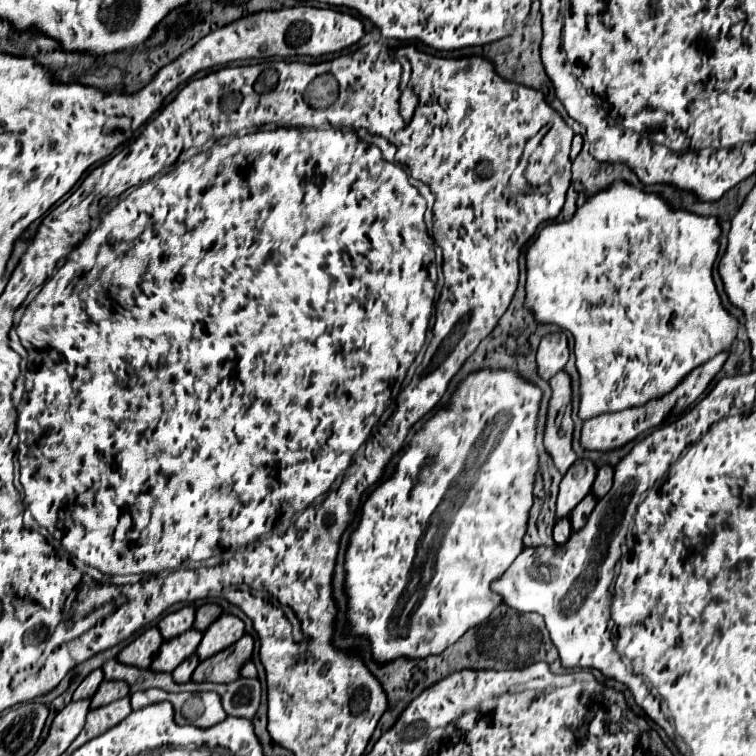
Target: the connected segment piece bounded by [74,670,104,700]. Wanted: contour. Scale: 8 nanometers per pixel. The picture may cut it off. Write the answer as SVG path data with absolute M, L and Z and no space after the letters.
M94 670L94 672L90 672L90 674L82 680L82 684L76 688L76 692L74 692L74 700L92 698L92 696L94 696L94 692L98 690L98 686L100 686L100 682L102 682L102 680L104 680L102 670Z

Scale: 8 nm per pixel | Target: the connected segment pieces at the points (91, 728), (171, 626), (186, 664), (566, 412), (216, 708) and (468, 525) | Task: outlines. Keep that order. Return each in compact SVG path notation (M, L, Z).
M128 698L110 702L106 706L96 708L96 710L90 710L88 718L86 718L86 726L84 726L84 730L80 732L80 736L76 738L74 744L82 746L84 742L88 742L88 740L104 734L106 730L110 730L112 726L116 726L120 720L124 720L130 712L132 712L132 708L130 708L130 700Z
M186 606L178 612L172 612L172 614L166 614L160 622L158 622L158 628L160 628L160 634L164 640L170 640L170 638L176 638L180 634L184 634L186 630L190 630L194 626L194 614L196 614L196 608L194 606Z
M192 654L190 658L186 658L174 672L172 672L172 676L174 676L174 680L176 682L190 682L190 678L192 678L192 672L196 670L196 666L198 666L198 662L200 662L200 658L196 656L196 654Z
M558 372L550 380L552 398L546 414L546 428L544 428L544 446L552 456L560 474L564 474L574 462L576 452L572 450L572 406L570 406L570 376L566 372Z
M202 692L202 716L194 722L200 728L210 728L218 722L222 722L228 714L222 708L222 700L216 692Z
M478 370L476 374L470 374L458 388L458 392L452 396L448 410L438 412L434 418L430 418L422 430L416 432L416 436L410 440L408 448L404 450L396 472L380 484L370 498L362 506L362 518L356 528L356 532L350 536L350 546L346 552L346 592L348 592L348 628L350 634L364 636L370 640L372 656L378 662L390 662L398 656L406 658L426 658L430 654L444 652L450 644L454 644L468 628L482 624L490 612L502 602L502 598L490 590L490 582L498 578L522 552L522 538L526 534L526 522L528 522L528 510L532 506L532 488L534 488L534 476L538 470L538 450L534 444L536 438L536 418L540 408L542 390L534 386L532 382L522 380L518 374L510 370Z

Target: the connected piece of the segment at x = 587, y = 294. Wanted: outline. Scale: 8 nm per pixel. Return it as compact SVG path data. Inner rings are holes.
M616 180L614 186L600 190L586 198L586 202L576 210L576 214L566 222L554 222L544 226L544 230L538 234L538 238L528 246L526 250L526 264L528 264L528 280L526 280L526 308L534 314L536 322L540 324L556 324L568 332L572 332L576 344L578 344L578 374L580 374L580 410L578 416L582 420L594 418L596 414L608 414L608 412L620 412L626 408L638 408L646 402L660 398L674 390L690 370L702 366L702 362L708 362L716 354L730 348L738 334L738 318L732 316L720 302L720 296L716 292L716 286L712 282L712 264L718 258L720 250L720 234L722 228L718 224L716 216L696 216L694 212L686 212L684 208L674 210L660 194L656 192L642 192L640 188ZM532 278L542 280L542 286L532 286Z

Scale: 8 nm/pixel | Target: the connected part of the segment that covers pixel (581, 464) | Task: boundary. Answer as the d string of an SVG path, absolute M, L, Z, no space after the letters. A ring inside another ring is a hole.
M578 460L562 478L558 494L558 518L568 518L568 514L578 506L578 502L590 492L596 478L596 466L590 460Z

